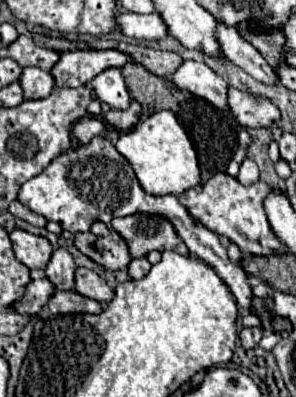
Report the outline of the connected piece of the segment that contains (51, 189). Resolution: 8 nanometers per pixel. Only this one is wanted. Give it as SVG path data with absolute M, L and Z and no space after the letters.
M94 136L88 144L84 144L84 146L78 144L76 148L70 148L68 152L56 156L56 160L52 160L52 164L48 164L48 168L44 168L44 172L40 172L38 176L34 176L32 180L22 184L22 188L18 192L18 200L24 206L28 206L32 212L42 214L46 220L58 222L68 232L88 232L94 220L100 220L110 226L110 220L116 216L130 216L130 214L138 214L138 212L160 214L172 222L172 226L176 228L176 234L182 238L182 242L186 244L190 254L202 258L218 272L218 276L232 290L238 306L250 308L250 304L252 304L252 288L246 282L248 274L240 268L238 262L230 262L230 258L226 254L226 246L220 240L220 236L206 230L198 222L194 222L194 218L178 202L176 196L146 194L140 188L136 174L134 174L132 166L128 164L128 160L124 160L124 156L120 156L120 152L114 148L114 144L108 138Z

